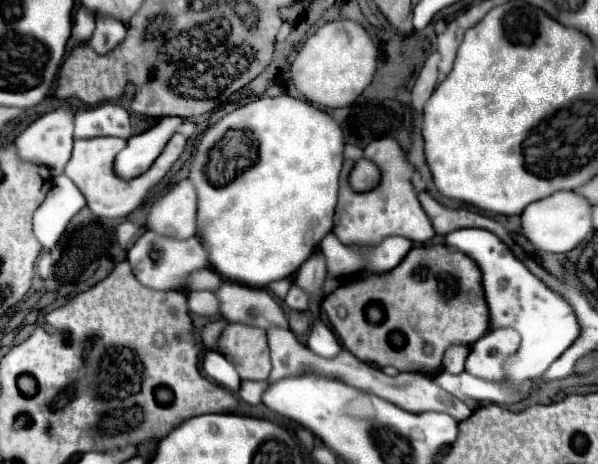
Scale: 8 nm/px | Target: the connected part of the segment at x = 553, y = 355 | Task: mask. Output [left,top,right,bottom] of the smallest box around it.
[446,228,578,394]

